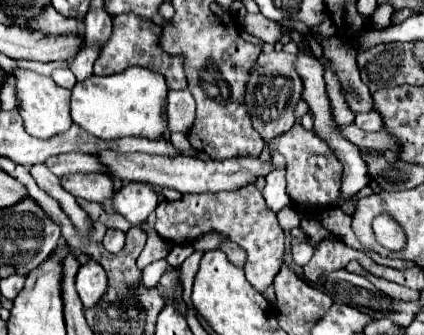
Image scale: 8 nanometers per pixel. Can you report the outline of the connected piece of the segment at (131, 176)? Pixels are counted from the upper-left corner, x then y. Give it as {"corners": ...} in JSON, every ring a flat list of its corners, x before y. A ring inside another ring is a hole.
{"corners":[[102,152,98,156,112,172,114,176,122,178,124,182,146,182,158,188,172,188,182,194,204,194,204,192,222,192,222,190,238,190,248,184,254,184,256,178,268,176,274,166,270,160,262,162,254,156,234,156,226,160,200,160,190,156,154,156,154,154,118,154,118,152]]}

